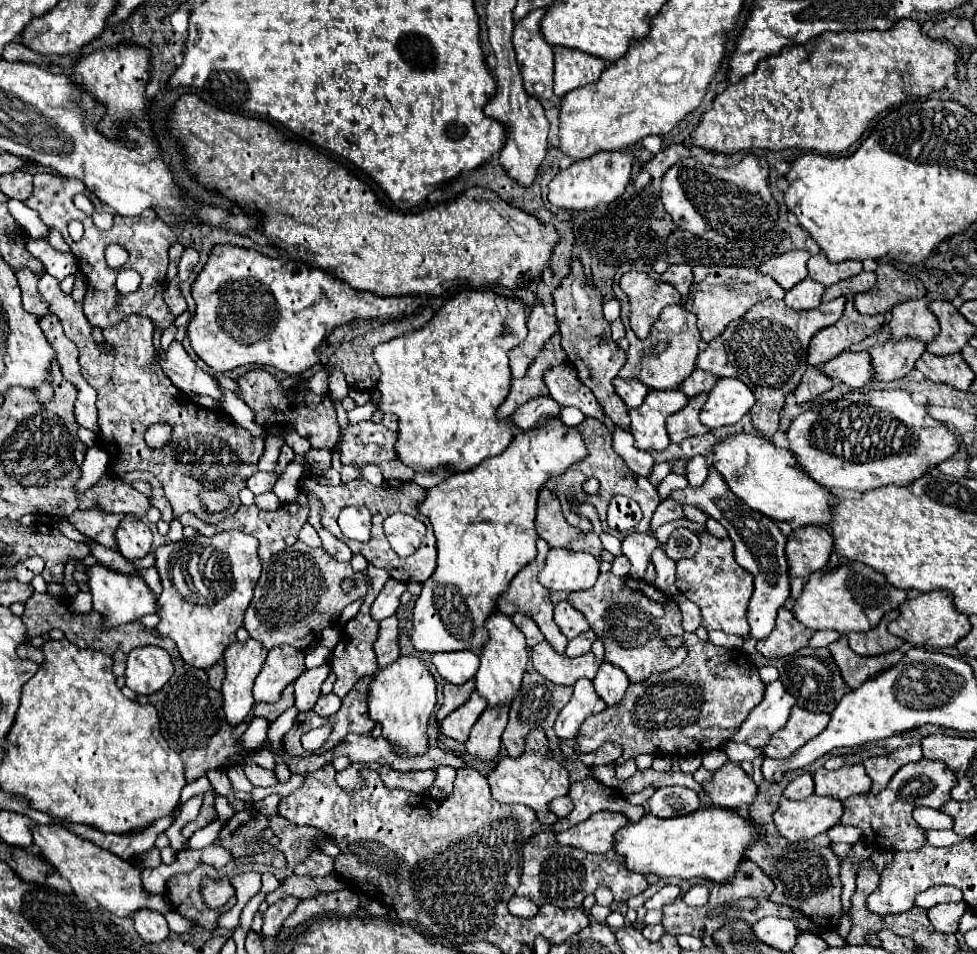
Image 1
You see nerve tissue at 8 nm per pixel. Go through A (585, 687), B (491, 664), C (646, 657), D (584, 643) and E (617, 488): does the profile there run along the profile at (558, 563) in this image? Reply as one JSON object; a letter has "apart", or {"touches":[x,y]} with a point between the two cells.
{"A":"apart","B":"apart","C":{"touches":[589,588]},"D":"apart","E":"apart"}

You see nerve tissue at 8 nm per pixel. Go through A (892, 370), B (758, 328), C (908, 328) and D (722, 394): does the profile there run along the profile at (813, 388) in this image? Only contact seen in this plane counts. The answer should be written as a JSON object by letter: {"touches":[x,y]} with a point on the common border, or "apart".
{"A":"apart","B":{"touches":[800,378]},"C":"apart","D":"apart"}

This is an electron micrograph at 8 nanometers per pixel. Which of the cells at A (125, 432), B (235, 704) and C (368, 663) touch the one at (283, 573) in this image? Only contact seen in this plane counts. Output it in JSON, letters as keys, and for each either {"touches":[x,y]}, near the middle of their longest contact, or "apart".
{"A":{"touches":[204,520]},"B":{"touches":[260,642]},"C":{"touches":[368,585]}}

